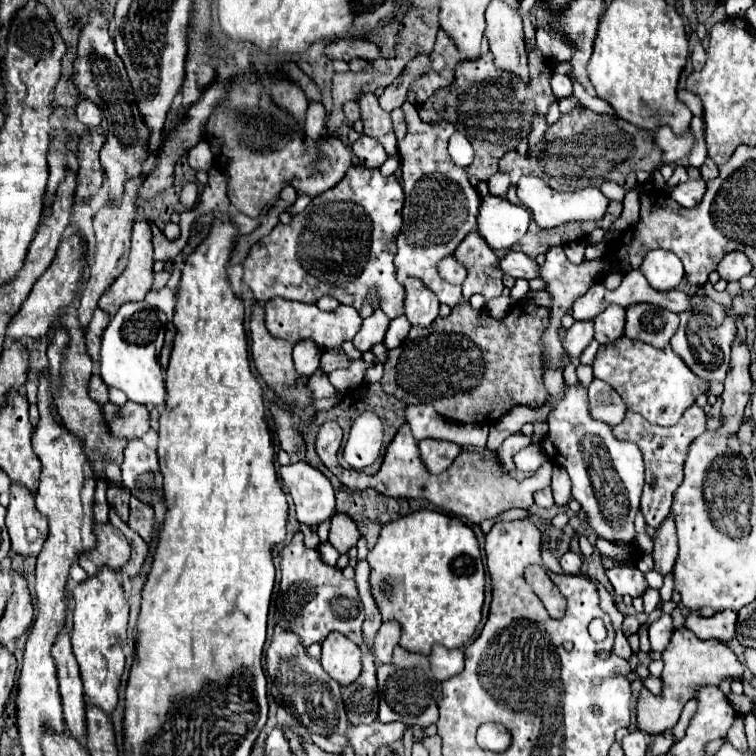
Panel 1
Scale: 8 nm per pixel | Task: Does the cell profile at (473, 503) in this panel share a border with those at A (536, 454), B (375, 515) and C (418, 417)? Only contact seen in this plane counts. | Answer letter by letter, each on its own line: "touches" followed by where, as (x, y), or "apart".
A: touches (540, 466)
B: touches (380, 492)
C: touches (411, 431)

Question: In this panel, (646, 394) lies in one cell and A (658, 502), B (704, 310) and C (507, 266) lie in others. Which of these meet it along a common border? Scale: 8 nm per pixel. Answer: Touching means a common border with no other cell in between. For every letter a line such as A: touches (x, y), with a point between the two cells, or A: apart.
A: touches (660, 425)
B: touches (687, 365)
C: apart

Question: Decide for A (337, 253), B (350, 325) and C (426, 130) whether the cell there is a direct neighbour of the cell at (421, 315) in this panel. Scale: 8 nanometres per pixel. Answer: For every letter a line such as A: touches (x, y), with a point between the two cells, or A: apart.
A: touches (403, 297)
B: apart
C: touches (426, 285)

